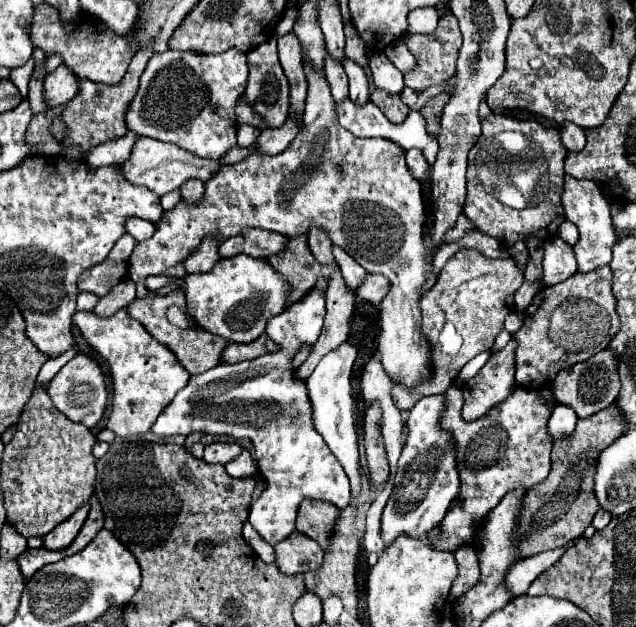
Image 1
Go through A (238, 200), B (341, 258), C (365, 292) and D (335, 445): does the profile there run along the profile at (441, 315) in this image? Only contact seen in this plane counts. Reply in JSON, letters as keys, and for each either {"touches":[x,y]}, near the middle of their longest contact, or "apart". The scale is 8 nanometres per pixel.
{"A":{"touches":[428,353]},"B":"apart","C":"apart","D":"apart"}

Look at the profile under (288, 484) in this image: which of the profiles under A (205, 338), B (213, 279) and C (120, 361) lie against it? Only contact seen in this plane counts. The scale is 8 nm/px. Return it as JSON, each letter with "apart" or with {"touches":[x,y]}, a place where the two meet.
{"A":{"touches":[207,370]},"B":{"touches":[271,317]},"C":{"touches":[170,401]}}

